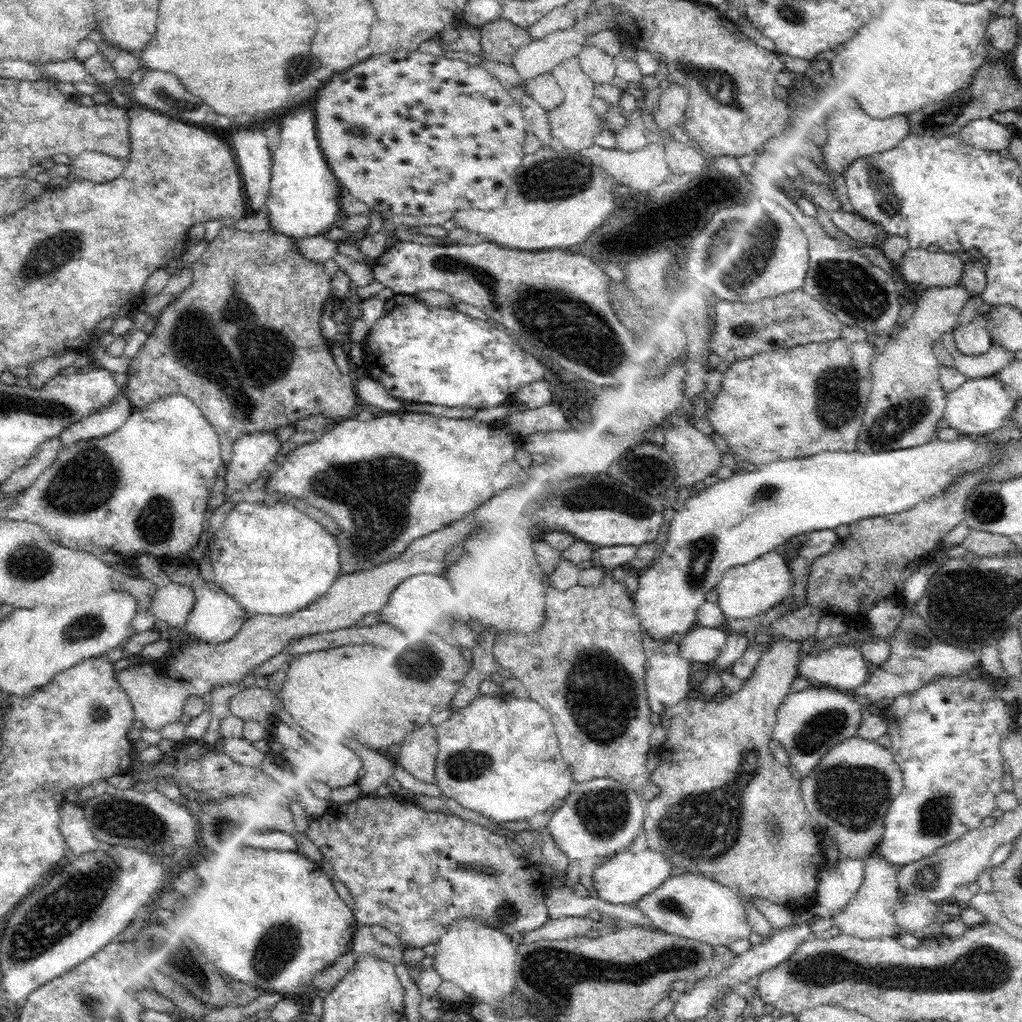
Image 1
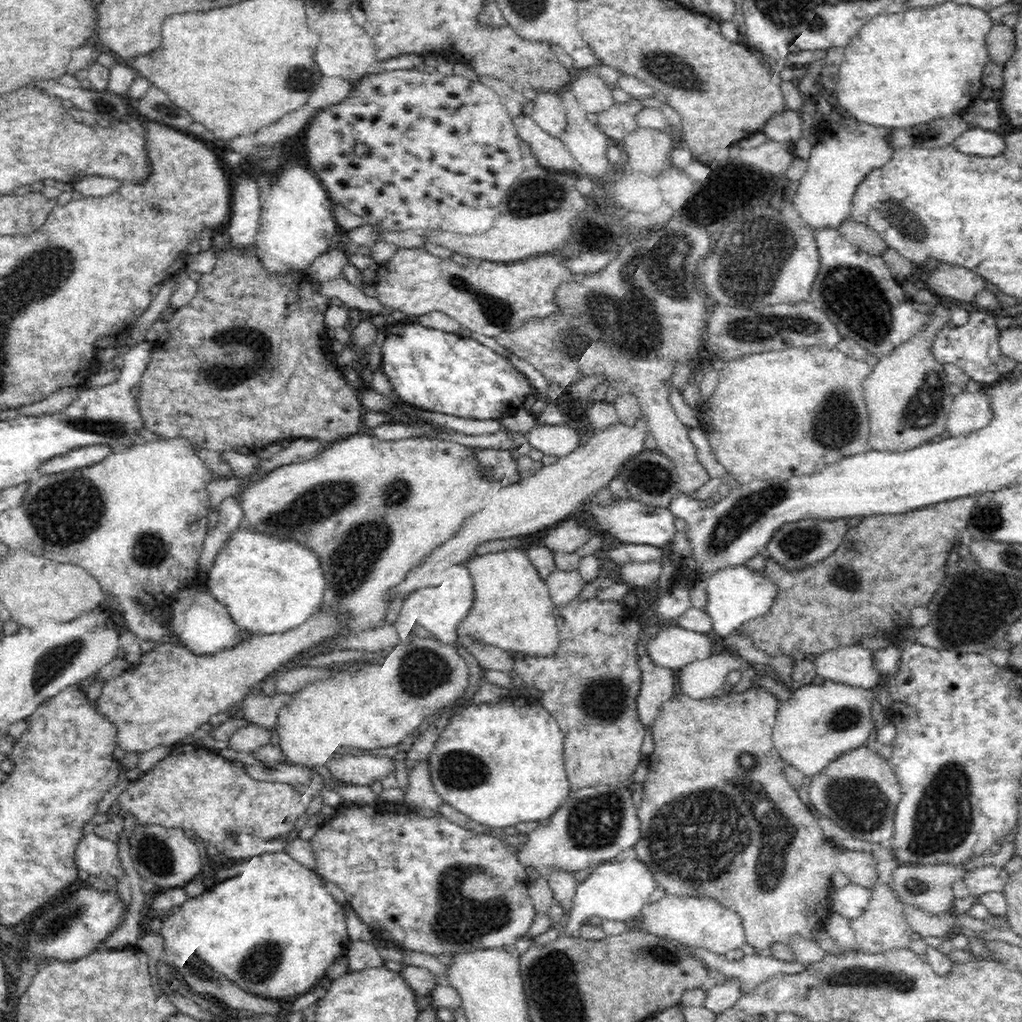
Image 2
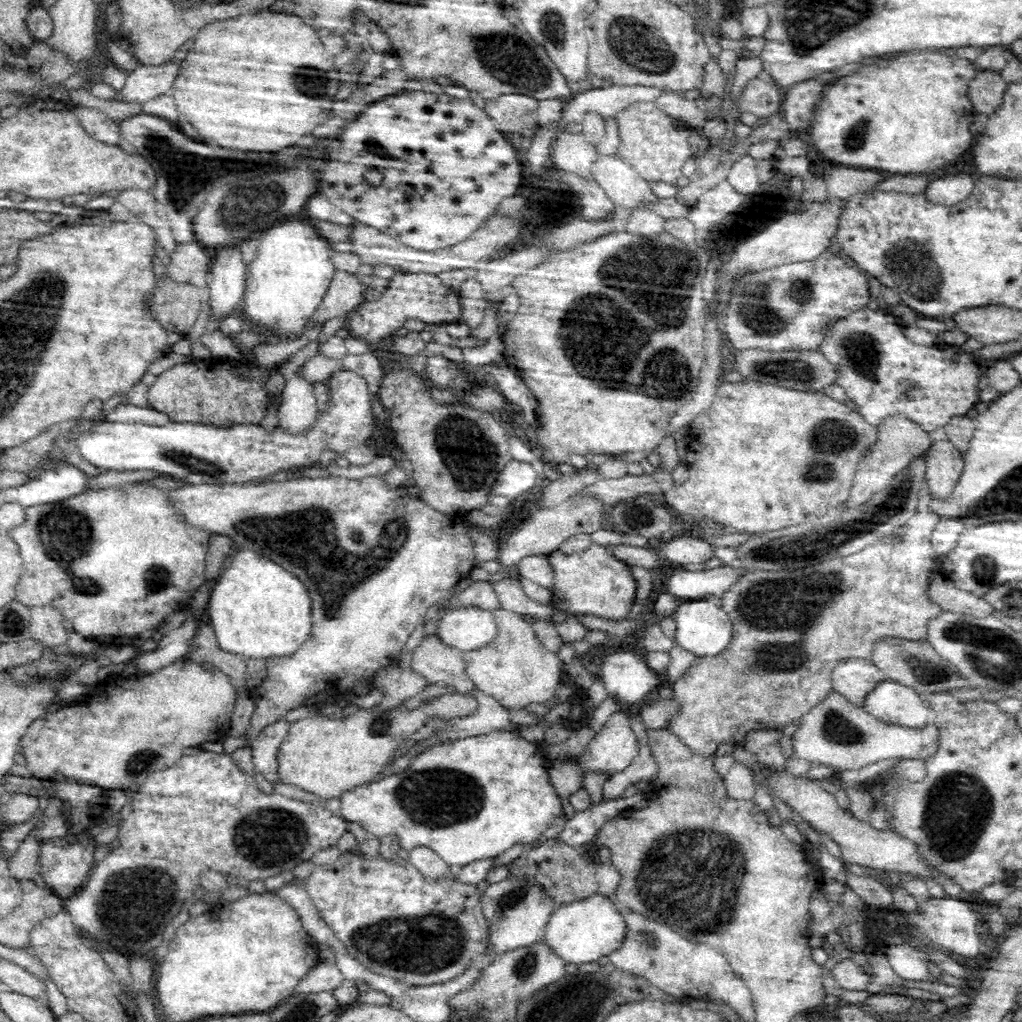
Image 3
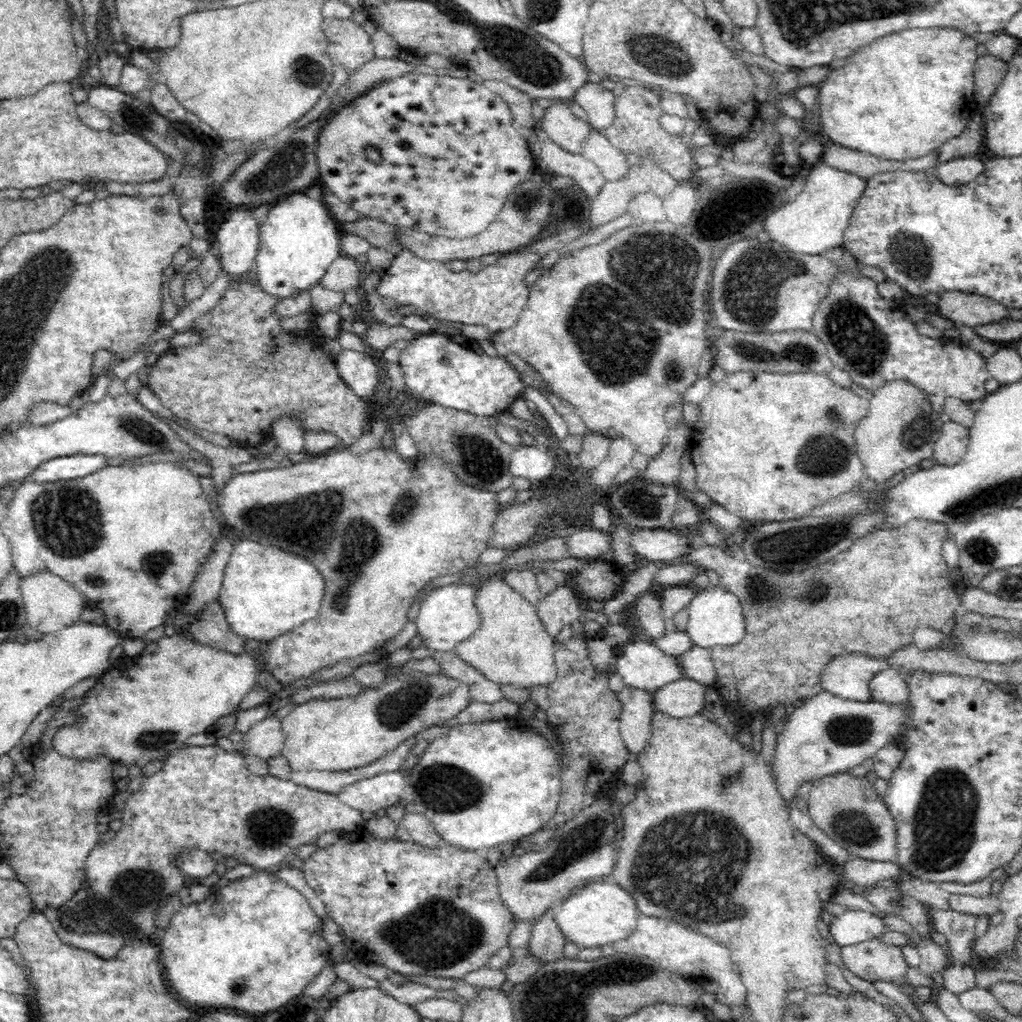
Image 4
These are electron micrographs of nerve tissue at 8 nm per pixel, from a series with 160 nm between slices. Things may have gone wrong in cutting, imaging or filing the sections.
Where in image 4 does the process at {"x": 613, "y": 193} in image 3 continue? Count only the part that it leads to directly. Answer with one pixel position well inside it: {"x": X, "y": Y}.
{"x": 613, "y": 164}

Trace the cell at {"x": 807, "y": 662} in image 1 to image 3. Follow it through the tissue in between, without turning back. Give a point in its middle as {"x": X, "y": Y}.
{"x": 853, "y": 679}

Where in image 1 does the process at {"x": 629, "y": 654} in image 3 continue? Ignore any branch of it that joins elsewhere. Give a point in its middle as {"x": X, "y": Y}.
{"x": 701, "y": 644}

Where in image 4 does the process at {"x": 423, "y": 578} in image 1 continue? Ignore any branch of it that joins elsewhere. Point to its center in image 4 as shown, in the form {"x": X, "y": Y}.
{"x": 448, "y": 614}

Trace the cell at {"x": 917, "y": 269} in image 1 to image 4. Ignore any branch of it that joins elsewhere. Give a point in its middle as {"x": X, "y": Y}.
{"x": 967, "y": 308}

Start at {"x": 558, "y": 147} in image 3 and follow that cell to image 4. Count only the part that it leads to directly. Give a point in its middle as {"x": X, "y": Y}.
{"x": 561, "y": 124}

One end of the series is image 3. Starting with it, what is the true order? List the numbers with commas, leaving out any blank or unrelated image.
3, 4, 2, 1

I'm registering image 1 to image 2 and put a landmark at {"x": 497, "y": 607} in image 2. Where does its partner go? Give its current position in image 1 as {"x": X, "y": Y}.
{"x": 494, "y": 612}

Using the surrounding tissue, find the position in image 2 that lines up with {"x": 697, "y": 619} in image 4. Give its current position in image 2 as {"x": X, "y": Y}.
{"x": 704, "y": 608}

